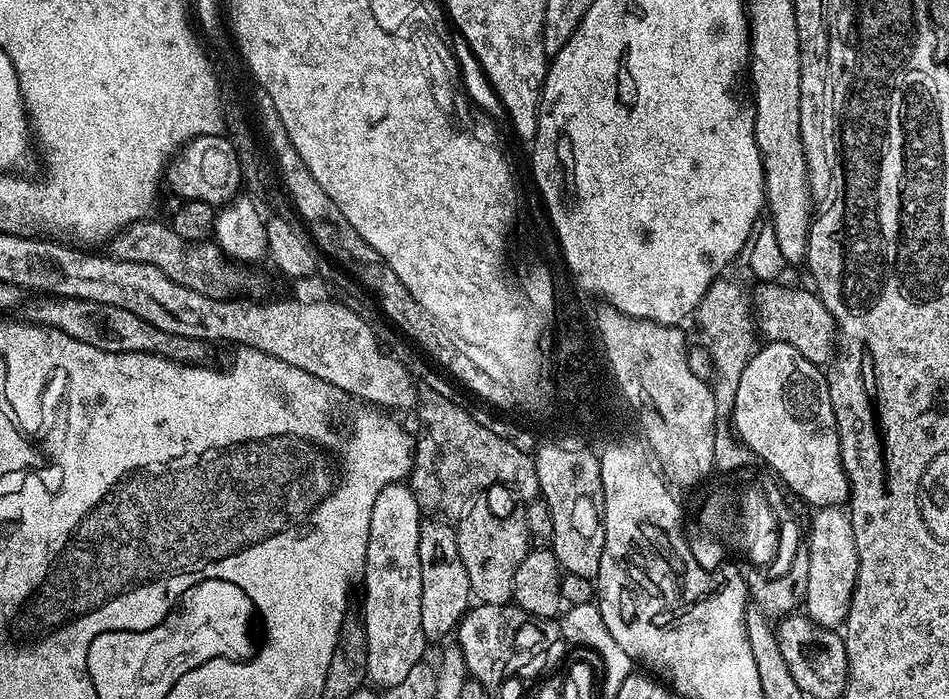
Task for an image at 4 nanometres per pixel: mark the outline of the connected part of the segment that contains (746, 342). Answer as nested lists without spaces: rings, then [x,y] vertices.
[[[718,278],[703,296],[694,313],[700,328],[699,345],[710,354],[712,362],[711,390],[714,394],[715,440],[713,469],[728,474],[746,466],[755,465],[755,456],[745,448],[735,436],[731,425],[734,399],[738,390],[738,381],[742,370],[755,351],[756,324],[752,311],[752,302],[745,292],[736,284]]]

